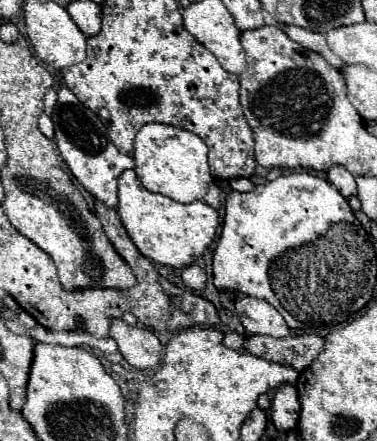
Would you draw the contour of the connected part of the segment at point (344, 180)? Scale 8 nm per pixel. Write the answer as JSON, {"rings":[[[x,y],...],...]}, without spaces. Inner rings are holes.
{"rings":[[[332,165],[332,167],[328,169],[328,181],[330,181],[344,197],[356,195],[354,177],[348,173],[346,167],[342,167],[342,165]]]}

